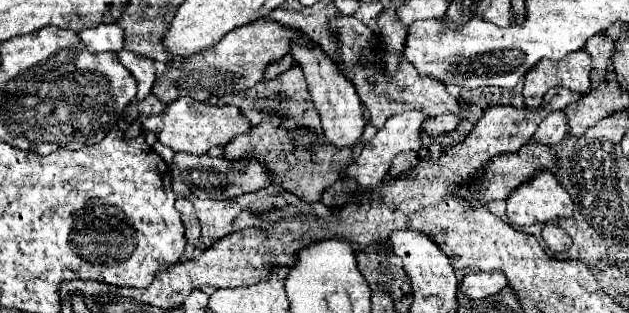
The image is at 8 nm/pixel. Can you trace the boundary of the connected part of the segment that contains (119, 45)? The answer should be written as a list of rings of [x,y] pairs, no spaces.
[[[97,25],[83,29],[79,33],[81,43],[87,47],[87,51],[121,51],[123,49],[123,29],[117,25]]]

